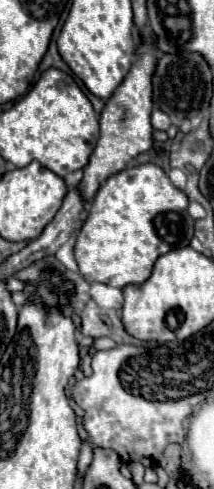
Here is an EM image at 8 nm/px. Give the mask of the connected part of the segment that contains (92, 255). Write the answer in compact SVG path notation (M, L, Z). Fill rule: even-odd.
M145 163L137 165L133 169L119 171L111 175L101 189L97 191L89 211L87 219L77 235L77 245L75 245L75 259L77 265L83 273L83 277L93 283L107 283L111 287L125 287L129 283L145 283L153 271L153 263L161 255L161 251L173 251L175 247L187 247L193 239L193 219L187 213L187 195L179 191L169 177L163 173L159 165Z

